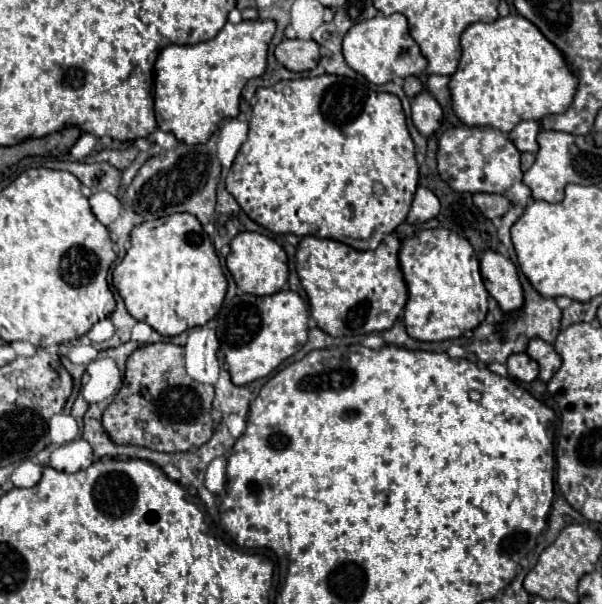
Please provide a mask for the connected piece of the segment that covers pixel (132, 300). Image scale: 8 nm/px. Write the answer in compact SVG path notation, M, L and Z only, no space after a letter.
M176 213L170 217L160 217L156 221L142 223L132 229L132 247L126 257L114 267L112 283L118 289L128 313L136 321L148 323L154 331L164 337L176 337L186 329L208 323L222 307L226 295L226 277L220 267L220 259L214 251L210 237L204 233L200 221L188 213Z

